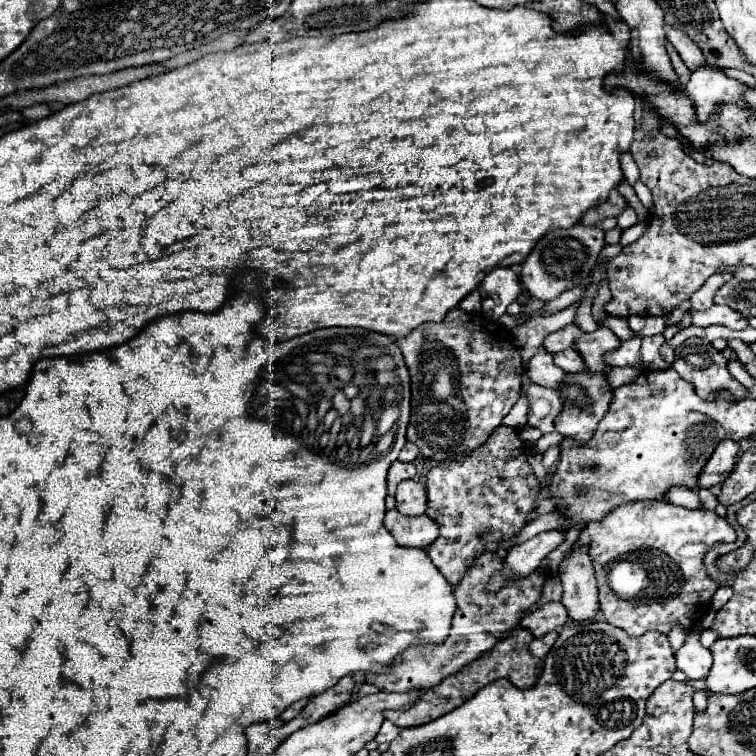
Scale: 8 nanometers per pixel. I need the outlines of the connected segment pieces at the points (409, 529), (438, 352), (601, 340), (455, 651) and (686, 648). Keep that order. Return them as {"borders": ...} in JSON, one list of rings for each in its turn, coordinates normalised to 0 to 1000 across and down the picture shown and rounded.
{"borders":[[[[524,673],[511,676],[508,697],[524,710],[529,724],[566,724],[579,710],[579,694],[566,681],[537,684]]],[[[601,406],[587,425],[558,427],[524,454],[545,499],[545,552],[540,562],[540,583],[550,586],[556,599],[566,607],[598,610],[622,602],[622,597],[648,578],[688,525],[690,475],[680,456],[680,446],[661,427],[648,425],[635,414],[616,414],[608,406]]],[[[794,433],[786,440],[772,440],[759,451],[759,462],[770,470],[775,485],[794,493],[804,491],[804,483],[799,480],[799,467],[815,462],[817,456],[820,448],[802,433]]],[[[640,729],[624,750],[616,755],[611,769],[601,776],[601,790],[603,790],[603,811],[598,819],[598,832],[595,840],[590,843],[590,851],[577,853],[556,853],[556,856],[540,856],[521,872],[521,882],[516,882],[511,890],[484,890],[484,903],[495,903],[505,914],[542,914],[545,909],[574,909],[590,893],[598,893],[601,888],[608,888],[616,877],[624,877],[627,872],[638,869],[653,851],[659,851],[664,843],[669,843],[672,832],[685,827],[685,819],[693,806],[706,800],[714,792],[714,782],[720,774],[720,758],[714,761],[698,761],[690,769],[680,769],[669,774],[659,784],[646,784],[643,771],[648,769],[648,761],[653,755],[664,753],[664,739],[651,731]]],[[[926,835],[907,843],[907,851],[894,861],[894,880],[913,898],[934,898],[942,882],[942,866],[926,851]]]]}

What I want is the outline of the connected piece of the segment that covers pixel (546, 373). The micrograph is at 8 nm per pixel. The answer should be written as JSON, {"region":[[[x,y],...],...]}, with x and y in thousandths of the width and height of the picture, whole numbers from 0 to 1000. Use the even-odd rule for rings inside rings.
{"region":[[[714,459],[698,480],[698,499],[709,509],[738,515],[741,504],[746,499],[746,491],[741,485],[735,485],[730,480],[730,470],[720,459]]]}

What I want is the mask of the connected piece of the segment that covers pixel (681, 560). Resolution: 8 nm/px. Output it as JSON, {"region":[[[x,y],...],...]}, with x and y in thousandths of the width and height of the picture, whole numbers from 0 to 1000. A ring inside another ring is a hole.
{"region":[[[878,663],[831,665],[812,673],[794,692],[780,692],[770,700],[757,726],[775,724],[788,753],[788,766],[802,769],[807,747],[815,742],[841,742],[857,755],[860,774],[836,792],[820,792],[802,769],[802,784],[794,784],[794,806],[802,821],[823,829],[833,843],[847,843],[857,835],[886,837],[892,827],[913,832],[923,813],[939,806],[939,792],[950,779],[931,750],[931,734],[952,721],[974,716],[974,702],[944,676],[907,676]]]}

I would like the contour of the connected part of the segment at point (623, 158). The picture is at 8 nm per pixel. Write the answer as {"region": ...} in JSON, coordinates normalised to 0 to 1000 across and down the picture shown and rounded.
{"region":[[[831,200],[820,205],[820,221],[823,221],[825,237],[828,237],[833,245],[839,245],[839,242],[844,239],[844,221],[841,221],[841,216],[839,216],[839,210],[836,210],[836,205],[833,205]]]}

